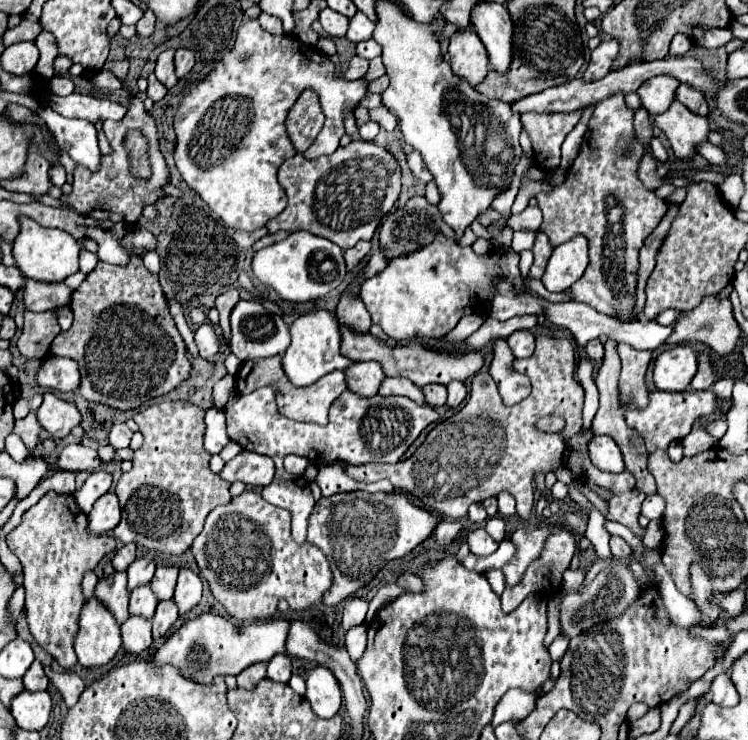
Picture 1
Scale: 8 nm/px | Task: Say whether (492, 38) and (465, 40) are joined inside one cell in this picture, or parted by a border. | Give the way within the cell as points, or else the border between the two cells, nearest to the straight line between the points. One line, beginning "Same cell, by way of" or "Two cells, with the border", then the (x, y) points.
Two cells, with the border (474, 30), (476, 34), (479, 36), (479, 39), (481, 39), (481, 41), (483, 42), (485, 49), (487, 50), (491, 69)

